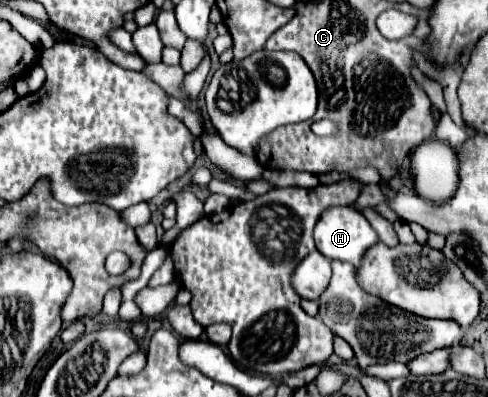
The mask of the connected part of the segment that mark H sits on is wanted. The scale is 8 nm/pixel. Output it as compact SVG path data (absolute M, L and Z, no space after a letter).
M330 206L322 212L320 220L314 228L314 240L320 254L324 254L330 260L342 260L350 262L352 266L358 266L362 260L362 252L378 242L376 232L370 228L370 222L352 206Z

